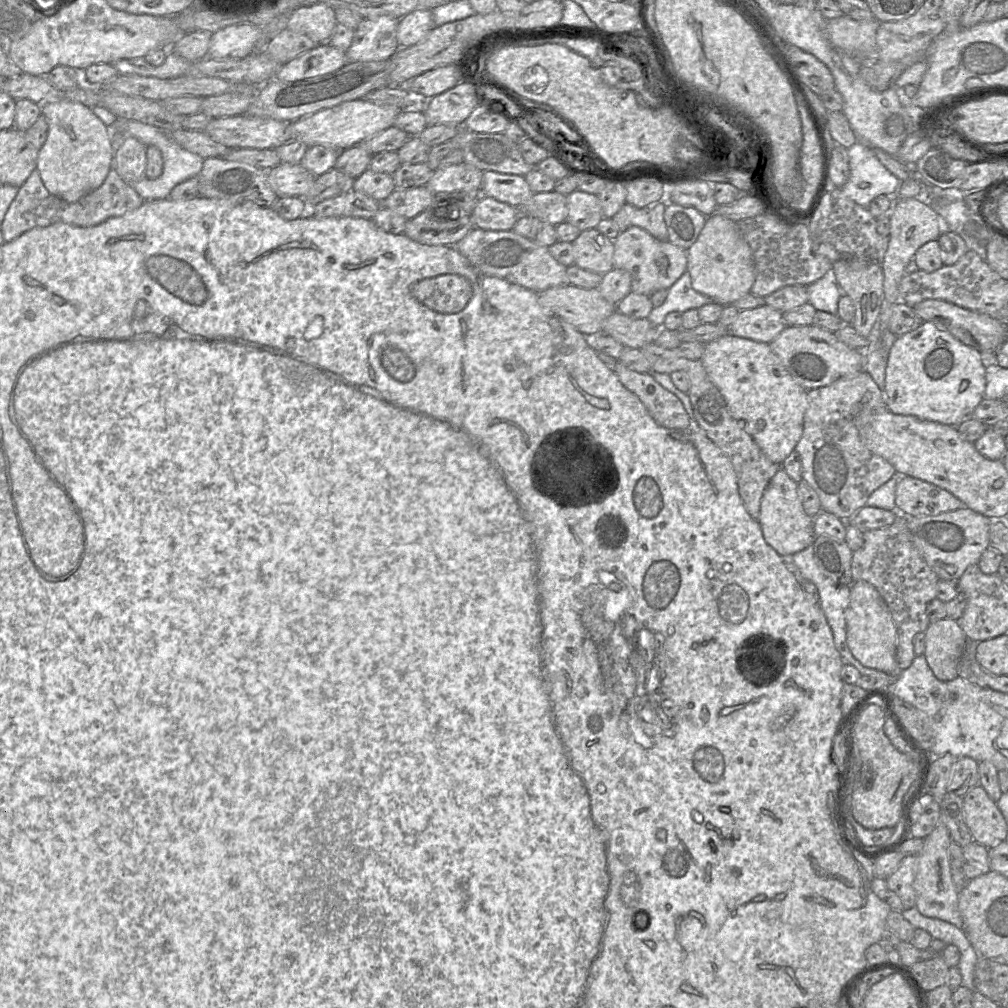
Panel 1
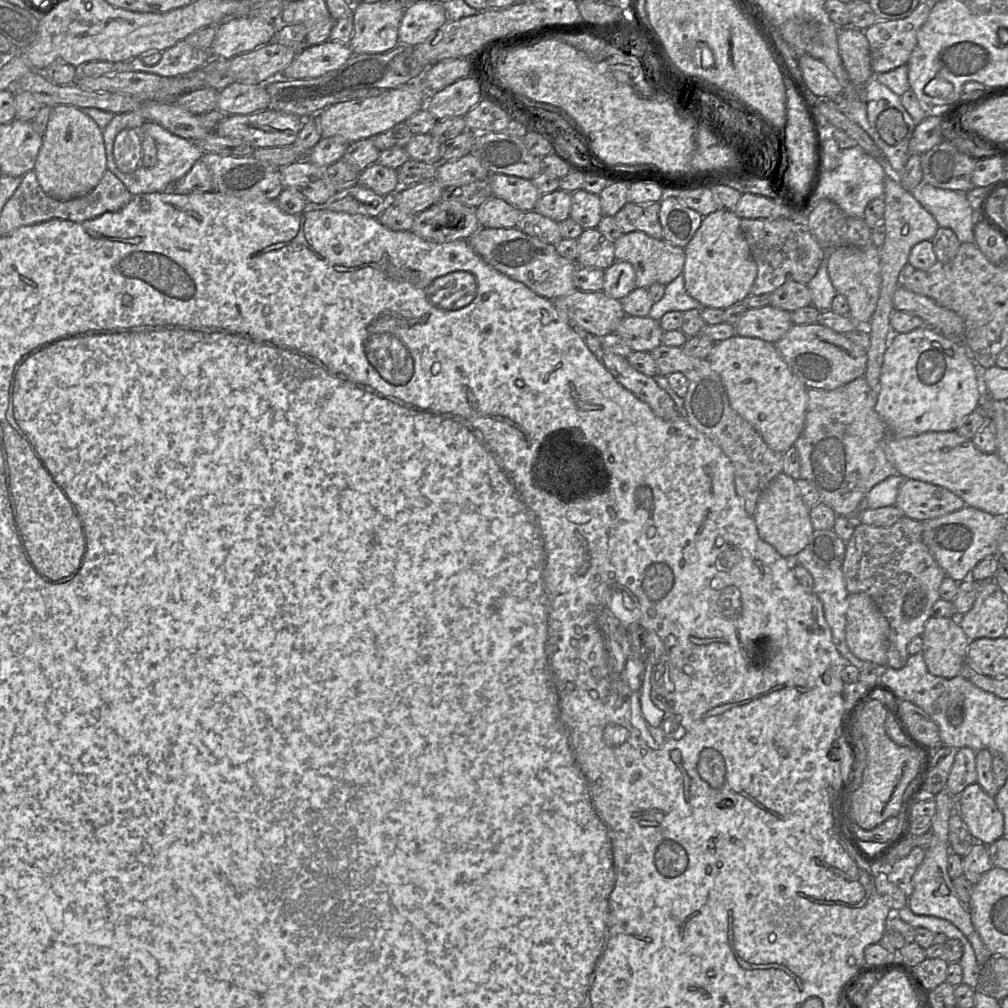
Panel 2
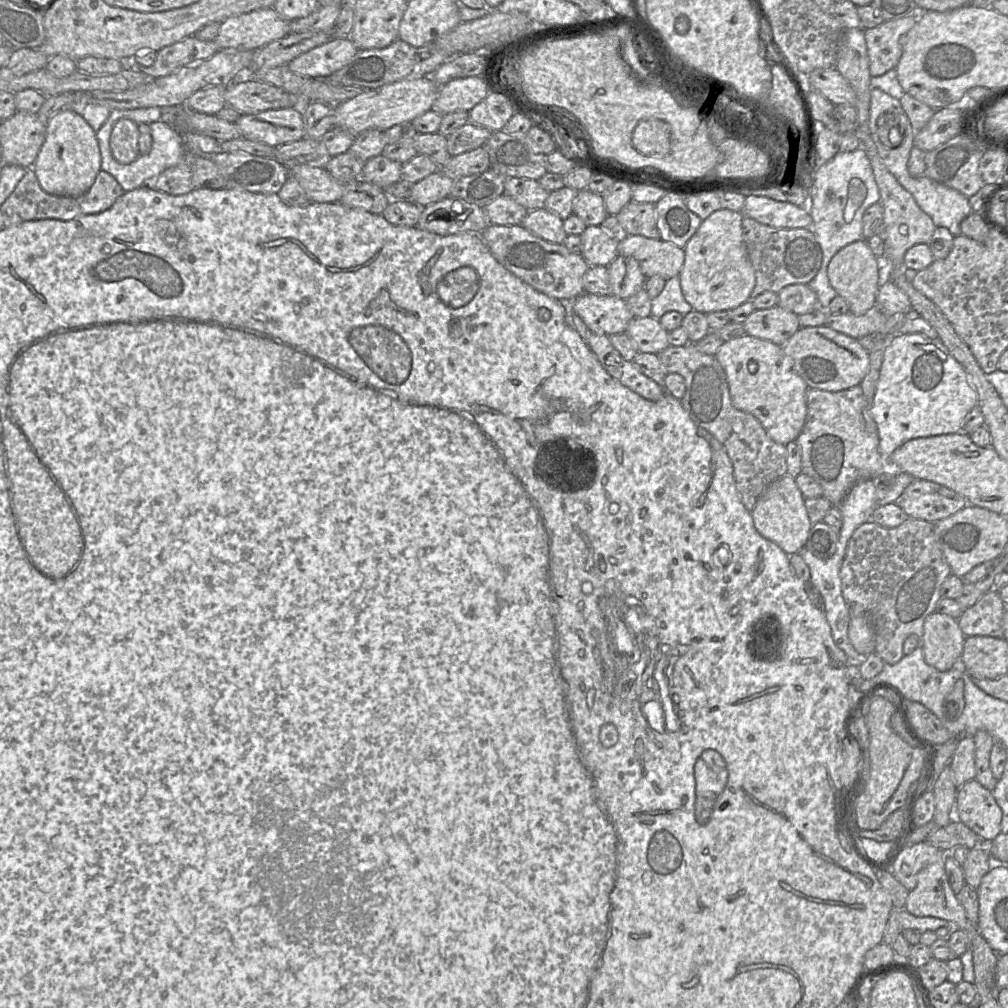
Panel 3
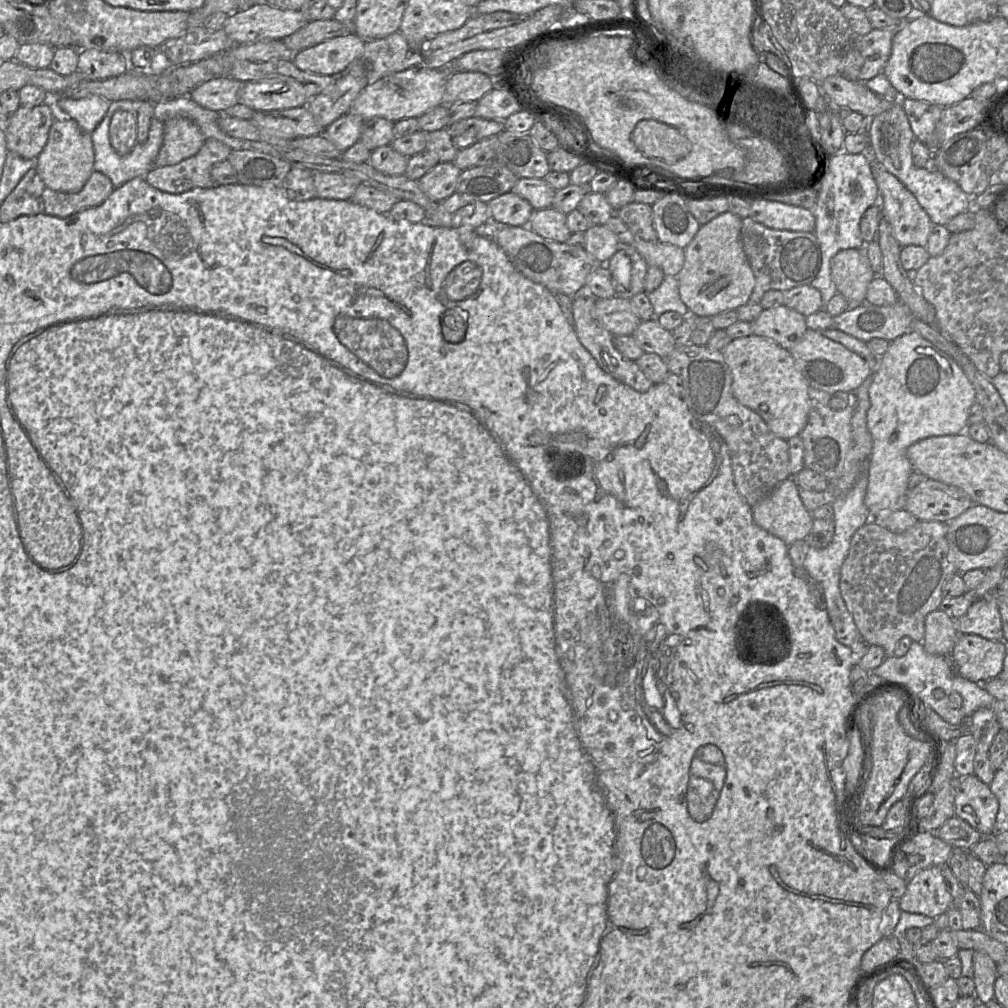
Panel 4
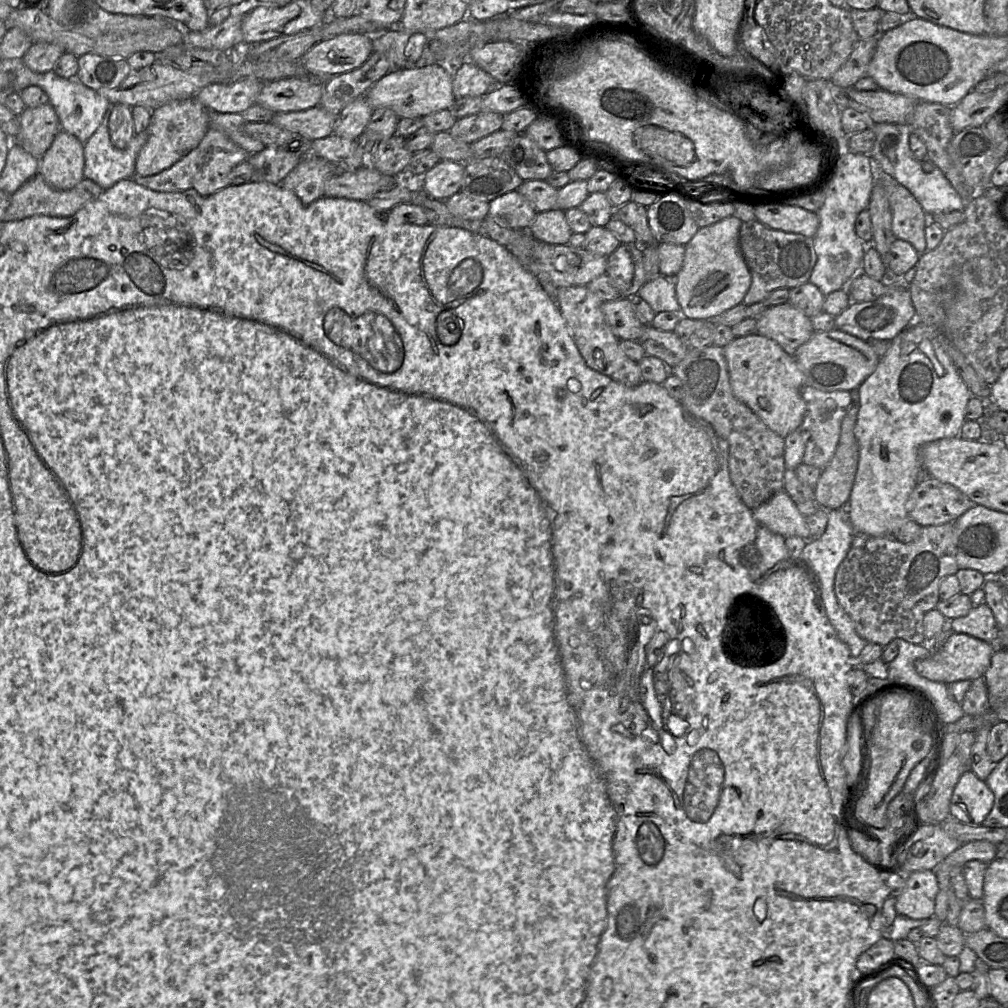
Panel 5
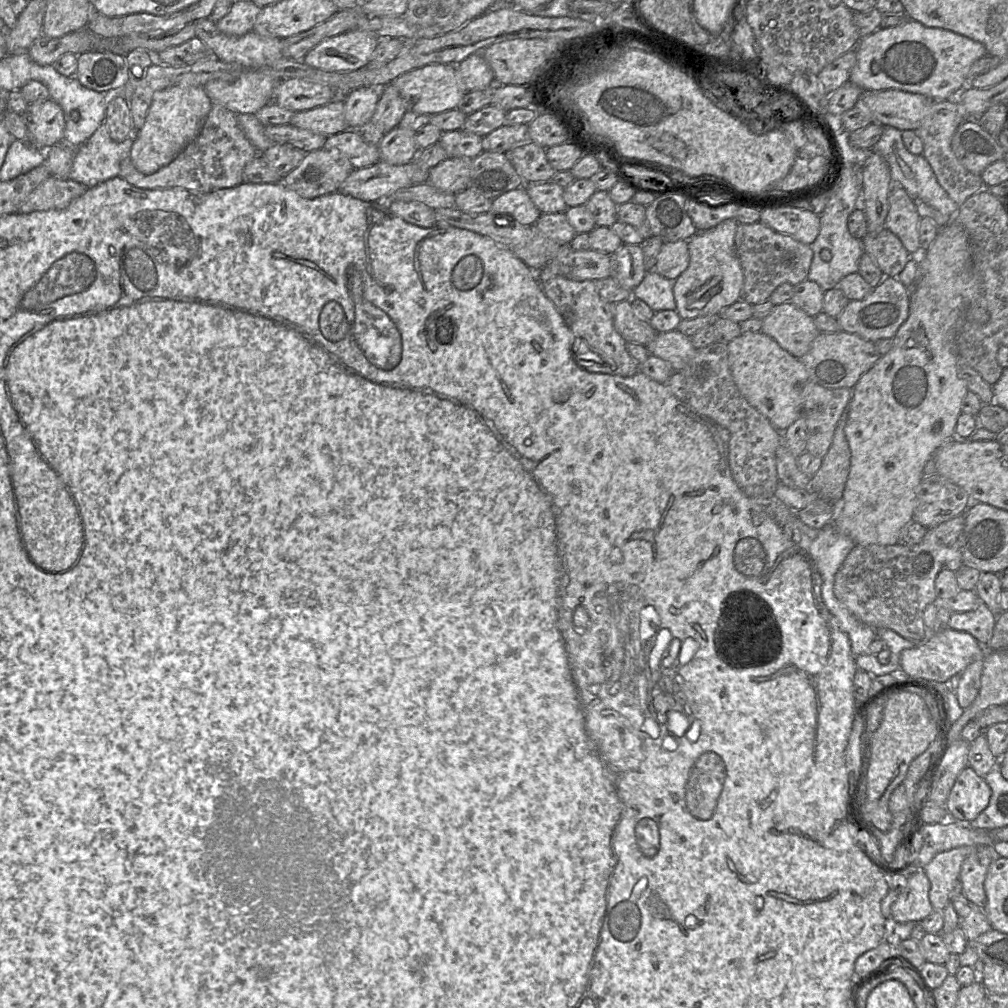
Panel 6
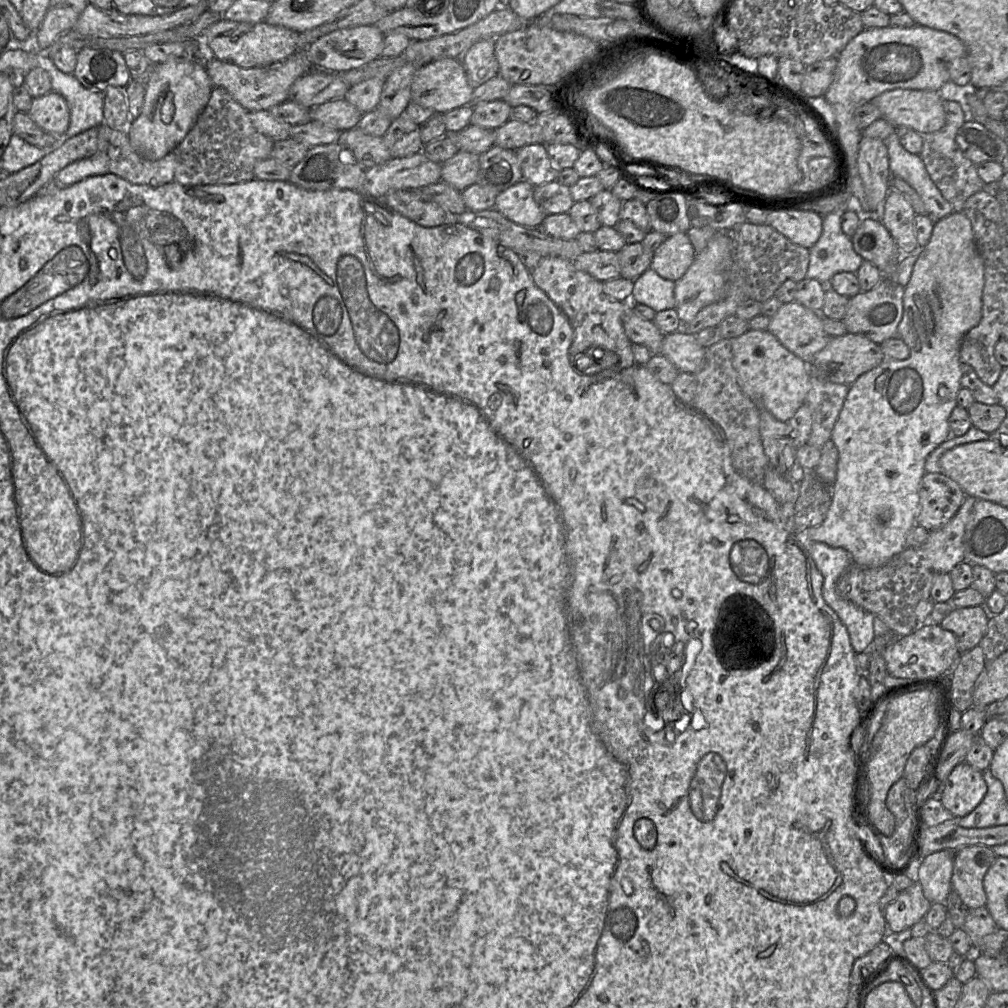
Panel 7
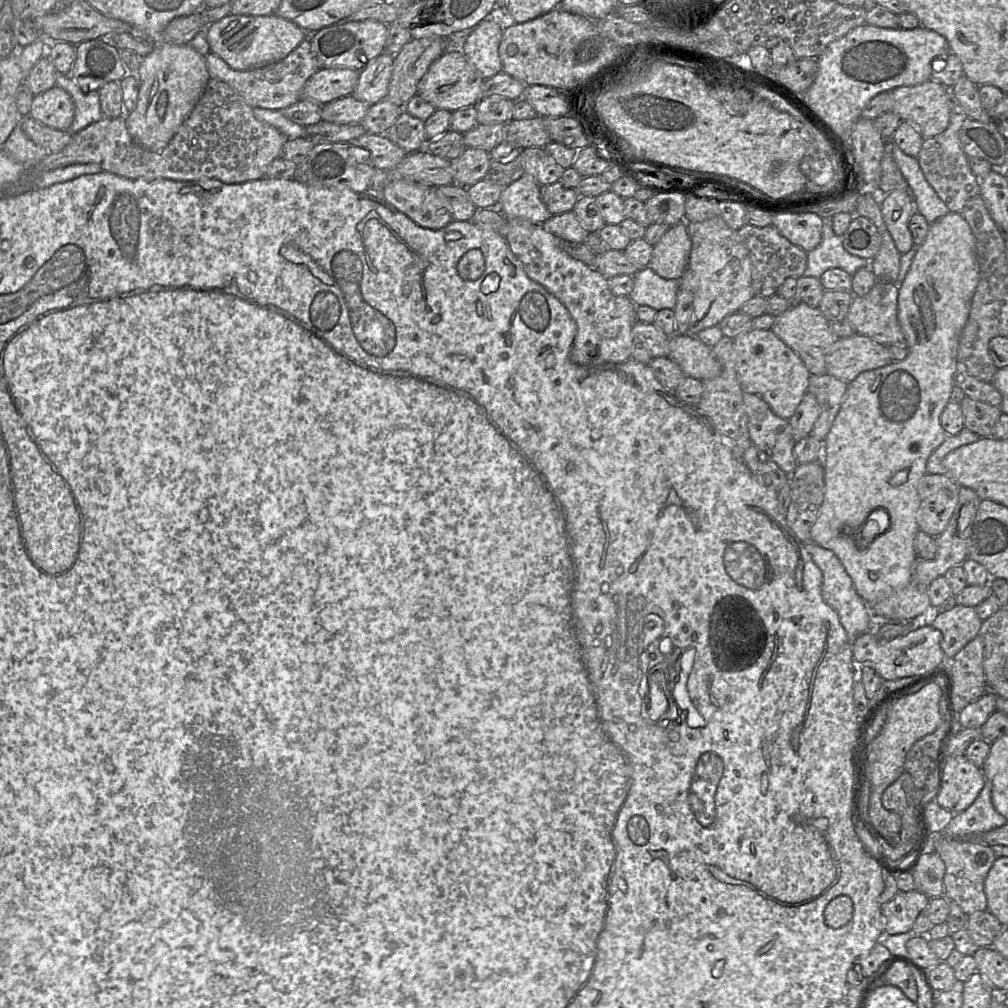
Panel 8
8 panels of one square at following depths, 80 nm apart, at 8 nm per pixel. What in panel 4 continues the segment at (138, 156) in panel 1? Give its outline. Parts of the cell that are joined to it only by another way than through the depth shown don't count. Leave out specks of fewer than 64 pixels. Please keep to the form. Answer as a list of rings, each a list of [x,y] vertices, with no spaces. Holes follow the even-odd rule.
[[[118,110],[114,113],[109,127],[109,139],[118,154],[131,152],[137,144],[137,124],[132,112]]]

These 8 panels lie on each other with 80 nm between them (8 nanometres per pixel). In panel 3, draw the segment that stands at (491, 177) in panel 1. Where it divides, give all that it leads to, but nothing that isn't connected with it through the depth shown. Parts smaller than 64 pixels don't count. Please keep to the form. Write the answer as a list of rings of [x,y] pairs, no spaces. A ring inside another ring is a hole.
[[[507,177],[504,184],[504,194],[513,198],[528,211],[545,208],[549,193],[535,179]]]

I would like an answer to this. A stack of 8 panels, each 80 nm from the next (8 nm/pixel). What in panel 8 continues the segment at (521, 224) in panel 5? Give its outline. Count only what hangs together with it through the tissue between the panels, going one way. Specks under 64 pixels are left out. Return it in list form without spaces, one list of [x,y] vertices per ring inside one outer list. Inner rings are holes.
[[[524,174],[503,188],[497,208],[506,218],[521,218],[542,225],[553,215],[542,201],[540,188],[533,177]]]

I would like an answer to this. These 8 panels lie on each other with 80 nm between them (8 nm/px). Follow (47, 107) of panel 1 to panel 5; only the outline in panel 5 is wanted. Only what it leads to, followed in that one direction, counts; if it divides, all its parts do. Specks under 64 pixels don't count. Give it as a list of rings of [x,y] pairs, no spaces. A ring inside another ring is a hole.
[[[63,130],[39,158],[39,174],[53,188],[69,190],[85,177],[84,144]]]

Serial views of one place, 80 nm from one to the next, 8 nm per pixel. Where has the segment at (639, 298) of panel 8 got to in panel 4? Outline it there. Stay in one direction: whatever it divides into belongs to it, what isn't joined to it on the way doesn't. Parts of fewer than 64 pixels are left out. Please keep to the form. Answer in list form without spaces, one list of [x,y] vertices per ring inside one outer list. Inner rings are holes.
[[[665,275],[662,283],[652,292],[646,292],[654,310],[659,317],[664,312],[675,311],[686,317],[689,309],[680,298],[677,276]]]

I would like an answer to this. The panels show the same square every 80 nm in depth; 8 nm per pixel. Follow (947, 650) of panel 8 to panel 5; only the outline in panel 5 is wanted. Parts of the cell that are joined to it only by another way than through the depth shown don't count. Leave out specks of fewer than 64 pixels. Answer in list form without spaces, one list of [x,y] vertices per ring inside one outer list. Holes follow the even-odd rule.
[[[978,597],[966,616],[951,619],[951,628],[955,633],[964,633],[988,643],[996,643],[999,636],[999,627],[992,610]]]

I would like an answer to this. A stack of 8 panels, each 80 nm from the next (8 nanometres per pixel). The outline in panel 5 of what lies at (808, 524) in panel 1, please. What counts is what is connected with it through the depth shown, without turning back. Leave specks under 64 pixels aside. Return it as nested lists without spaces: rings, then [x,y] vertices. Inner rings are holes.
[[[778,491],[769,500],[752,510],[753,517],[760,524],[784,538],[790,536],[811,539],[805,516],[797,509],[796,503],[784,491]]]

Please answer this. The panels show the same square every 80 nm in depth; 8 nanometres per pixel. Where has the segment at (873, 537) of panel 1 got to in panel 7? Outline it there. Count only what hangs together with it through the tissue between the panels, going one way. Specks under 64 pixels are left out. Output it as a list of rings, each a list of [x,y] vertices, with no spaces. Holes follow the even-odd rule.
[[[966,496],[953,518],[942,527],[929,531],[930,535],[927,541],[920,548],[907,547],[880,567],[865,567],[851,562],[838,579],[836,584],[837,593],[841,597],[872,613],[875,617],[879,617],[897,636],[907,636],[914,633],[921,625],[915,615],[915,607],[921,600],[931,599],[930,592],[934,578],[940,573],[949,574],[955,566],[965,561],[964,536],[966,526],[971,520],[976,500],[983,499]]]

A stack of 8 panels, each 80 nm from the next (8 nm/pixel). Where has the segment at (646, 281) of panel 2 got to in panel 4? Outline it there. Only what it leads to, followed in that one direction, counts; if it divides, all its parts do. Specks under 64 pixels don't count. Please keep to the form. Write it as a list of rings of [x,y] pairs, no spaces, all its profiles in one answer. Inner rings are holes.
[[[634,237],[631,244],[644,258],[648,266],[657,266],[665,275],[677,276],[684,265],[684,248],[660,241],[645,241]]]

